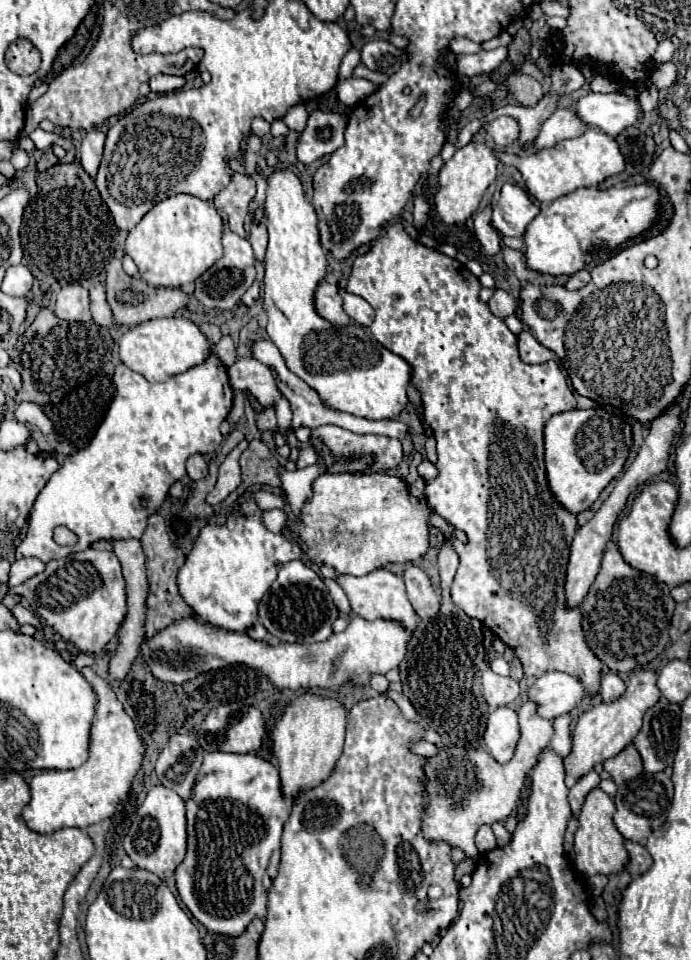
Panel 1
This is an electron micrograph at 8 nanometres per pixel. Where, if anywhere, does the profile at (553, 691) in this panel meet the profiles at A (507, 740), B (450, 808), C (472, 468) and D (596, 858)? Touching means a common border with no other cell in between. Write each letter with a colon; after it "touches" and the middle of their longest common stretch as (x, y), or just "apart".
A: apart
B: touches (537, 708)
C: touches (566, 673)
D: apart

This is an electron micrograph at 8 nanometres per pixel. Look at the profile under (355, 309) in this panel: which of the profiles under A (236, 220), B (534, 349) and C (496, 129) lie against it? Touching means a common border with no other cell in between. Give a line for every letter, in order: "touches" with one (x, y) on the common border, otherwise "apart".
A: apart
B: apart
C: apart

